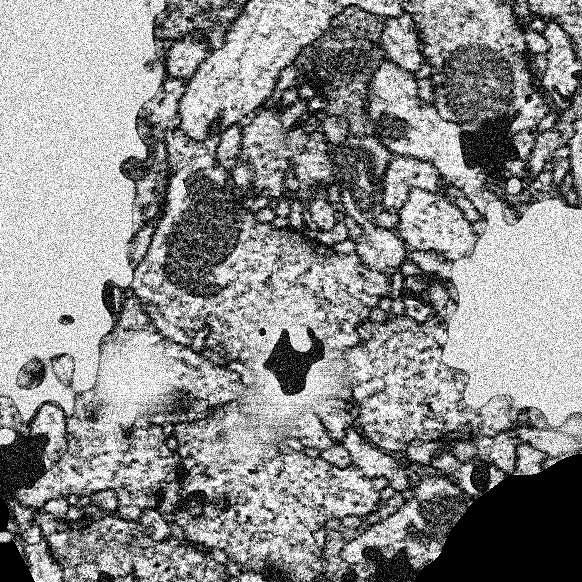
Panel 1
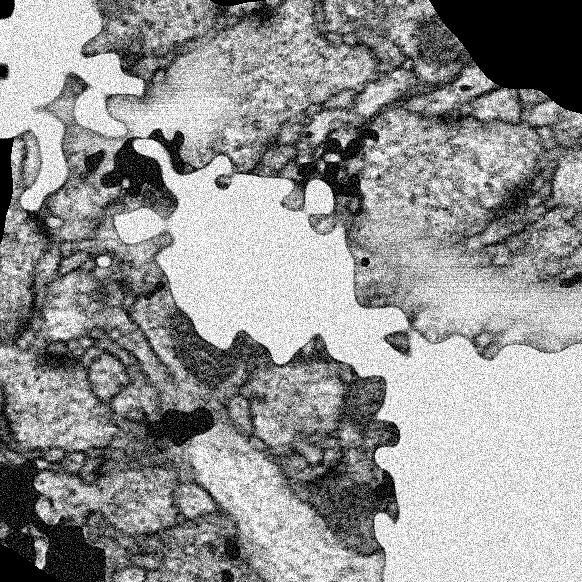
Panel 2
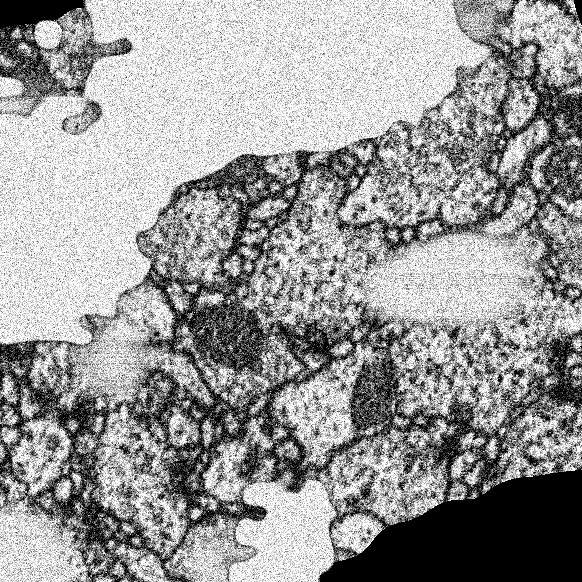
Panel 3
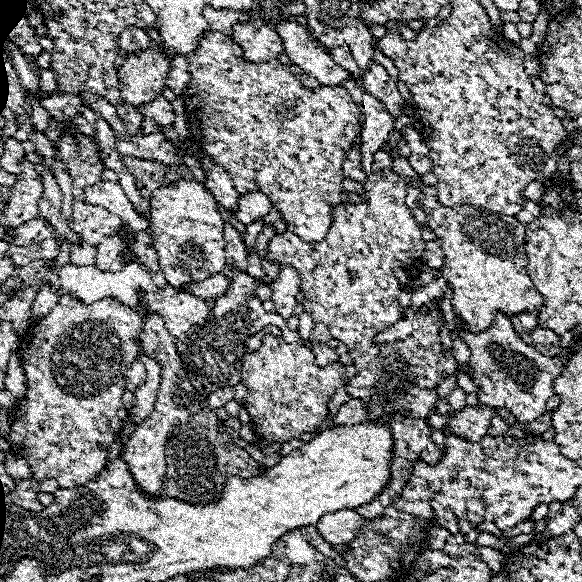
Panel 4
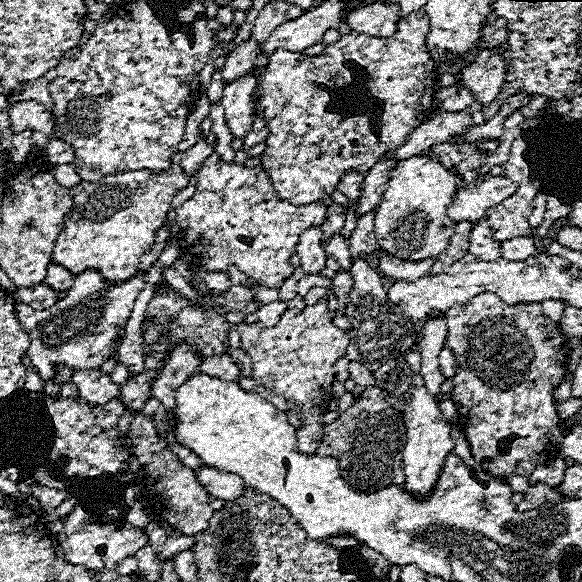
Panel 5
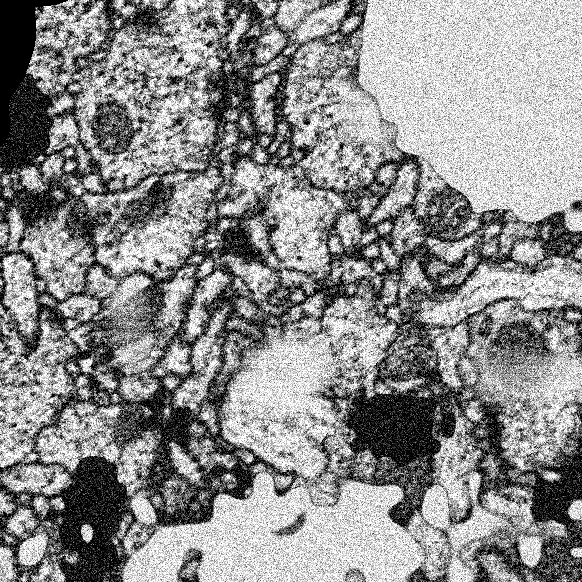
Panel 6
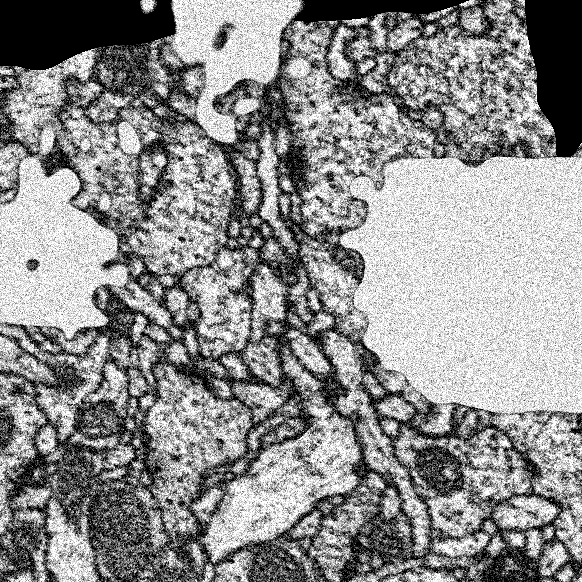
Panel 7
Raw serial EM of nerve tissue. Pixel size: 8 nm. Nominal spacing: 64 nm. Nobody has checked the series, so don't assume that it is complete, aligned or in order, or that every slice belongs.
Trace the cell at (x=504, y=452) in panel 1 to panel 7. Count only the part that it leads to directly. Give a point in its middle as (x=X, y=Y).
(x=107, y=109)

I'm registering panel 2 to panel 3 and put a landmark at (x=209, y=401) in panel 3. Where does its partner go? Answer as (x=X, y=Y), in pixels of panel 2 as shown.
(x=140, y=350)

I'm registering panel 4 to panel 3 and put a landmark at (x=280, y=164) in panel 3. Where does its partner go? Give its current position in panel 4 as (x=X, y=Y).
(x=247, y=281)

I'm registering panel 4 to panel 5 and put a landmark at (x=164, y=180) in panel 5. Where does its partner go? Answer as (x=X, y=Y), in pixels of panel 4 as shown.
(x=436, y=208)

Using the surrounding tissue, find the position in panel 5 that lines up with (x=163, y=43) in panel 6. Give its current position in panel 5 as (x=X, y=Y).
(x=141, y=40)

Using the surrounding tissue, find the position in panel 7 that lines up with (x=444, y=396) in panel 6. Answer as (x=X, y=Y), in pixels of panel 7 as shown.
(x=70, y=461)

